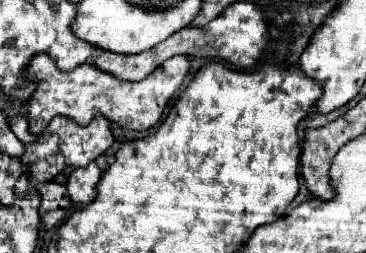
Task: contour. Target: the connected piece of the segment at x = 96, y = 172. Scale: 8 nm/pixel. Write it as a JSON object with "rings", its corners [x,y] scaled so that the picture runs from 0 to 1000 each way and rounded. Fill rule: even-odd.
{"rings":[[[246,644],[240,660],[202,668],[186,700],[186,723],[180,723],[191,787],[202,802],[230,802],[230,810],[251,802],[262,787],[262,763],[268,763],[262,731],[273,715],[273,692],[279,692],[279,676],[262,644]]]}

